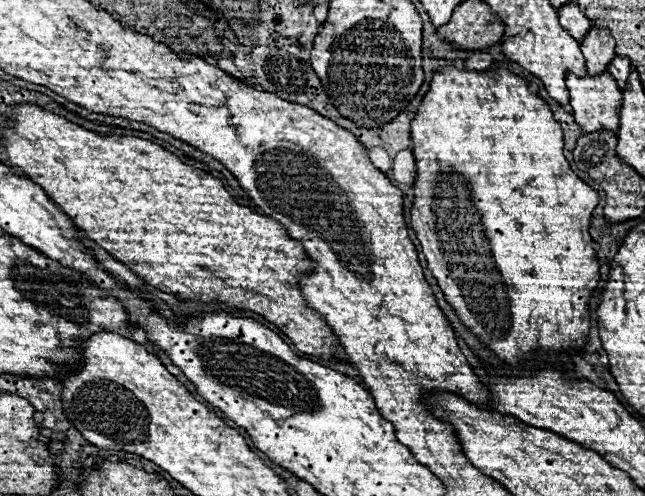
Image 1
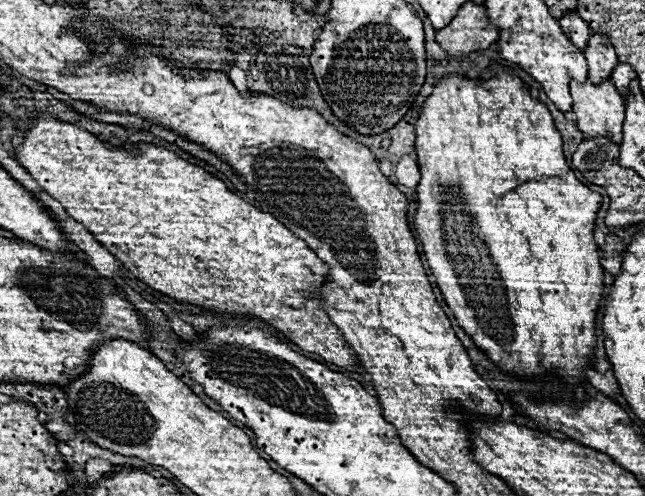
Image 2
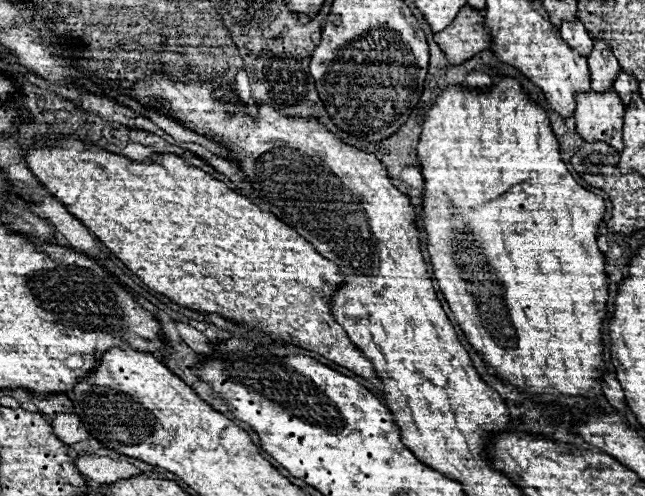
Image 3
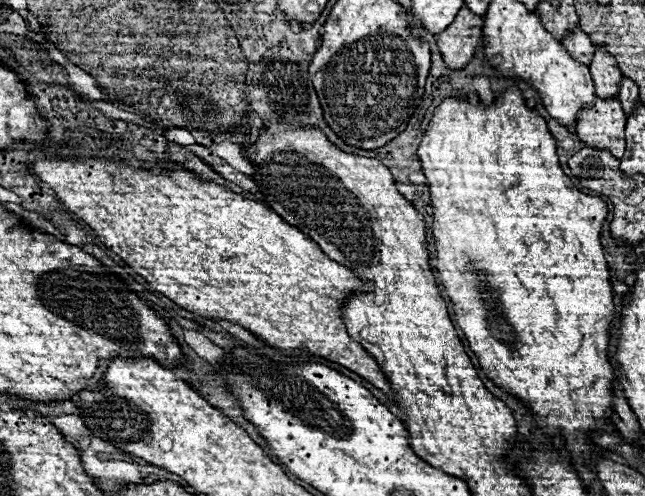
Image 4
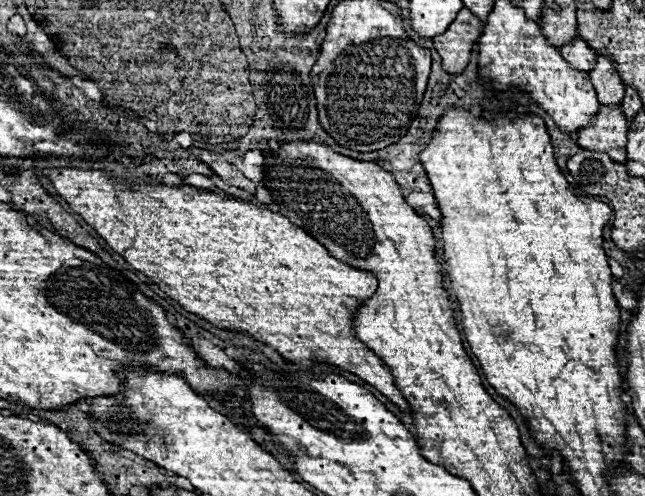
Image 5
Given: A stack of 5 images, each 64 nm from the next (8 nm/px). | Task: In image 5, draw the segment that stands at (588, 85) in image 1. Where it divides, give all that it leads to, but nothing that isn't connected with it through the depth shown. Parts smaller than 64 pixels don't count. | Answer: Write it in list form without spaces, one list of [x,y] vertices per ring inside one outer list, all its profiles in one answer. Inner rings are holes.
[[[600,106],[590,126],[578,130],[578,144],[586,150],[606,152],[614,162],[626,162],[628,120],[620,106]]]

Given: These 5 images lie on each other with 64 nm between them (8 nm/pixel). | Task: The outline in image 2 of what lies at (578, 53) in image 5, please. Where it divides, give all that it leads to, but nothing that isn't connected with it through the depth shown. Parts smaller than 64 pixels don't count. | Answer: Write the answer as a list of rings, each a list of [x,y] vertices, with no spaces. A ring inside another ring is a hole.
[[[568,12],[560,18],[560,26],[564,30],[564,34],[580,48],[584,50],[586,48],[586,42],[590,38],[590,28],[588,24],[578,16],[578,12]]]

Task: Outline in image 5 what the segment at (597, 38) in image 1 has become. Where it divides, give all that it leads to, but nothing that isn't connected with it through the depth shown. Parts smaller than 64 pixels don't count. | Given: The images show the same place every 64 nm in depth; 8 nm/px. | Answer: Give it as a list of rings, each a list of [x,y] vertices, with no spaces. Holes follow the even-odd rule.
[[[604,56],[596,58],[596,66],[590,72],[590,78],[596,88],[596,96],[598,96],[600,104],[616,106],[622,102],[624,84],[622,84],[618,72],[614,70],[614,64],[608,58],[604,58]]]

